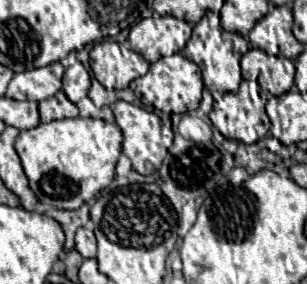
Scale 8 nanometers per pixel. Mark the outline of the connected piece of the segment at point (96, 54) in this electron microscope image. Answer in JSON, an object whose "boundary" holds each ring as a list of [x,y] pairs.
{"boundary":[[[99,42],[91,50],[91,70],[107,90],[127,88],[149,70],[149,62],[133,50],[123,50],[117,42]]]}

